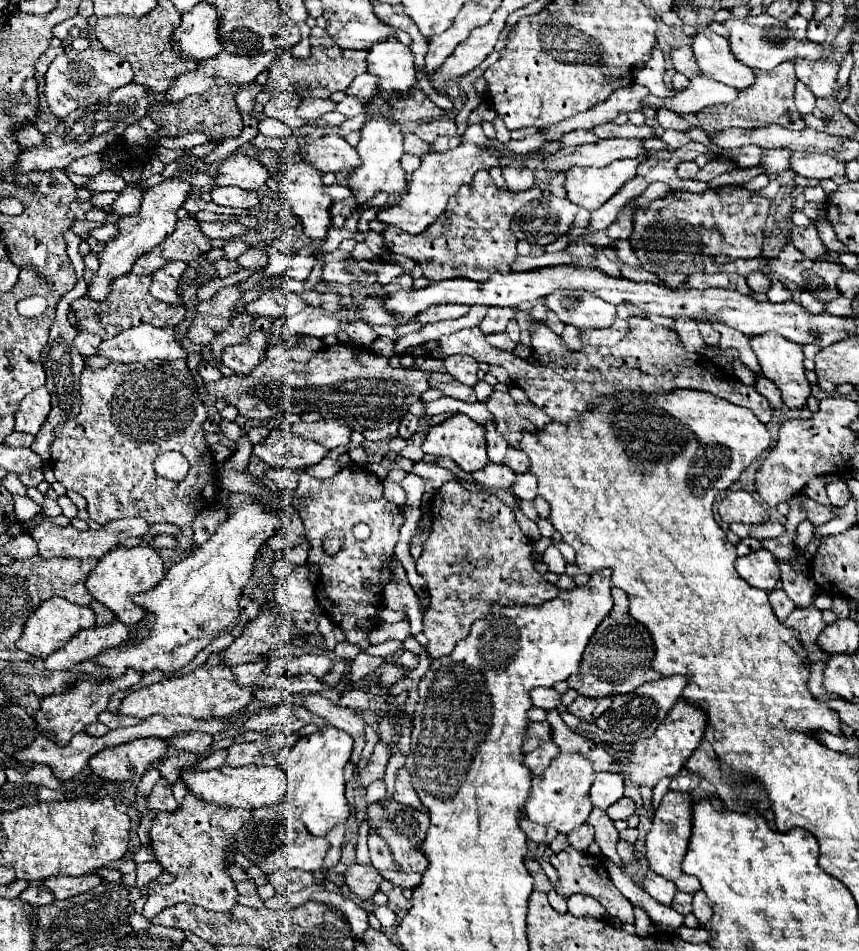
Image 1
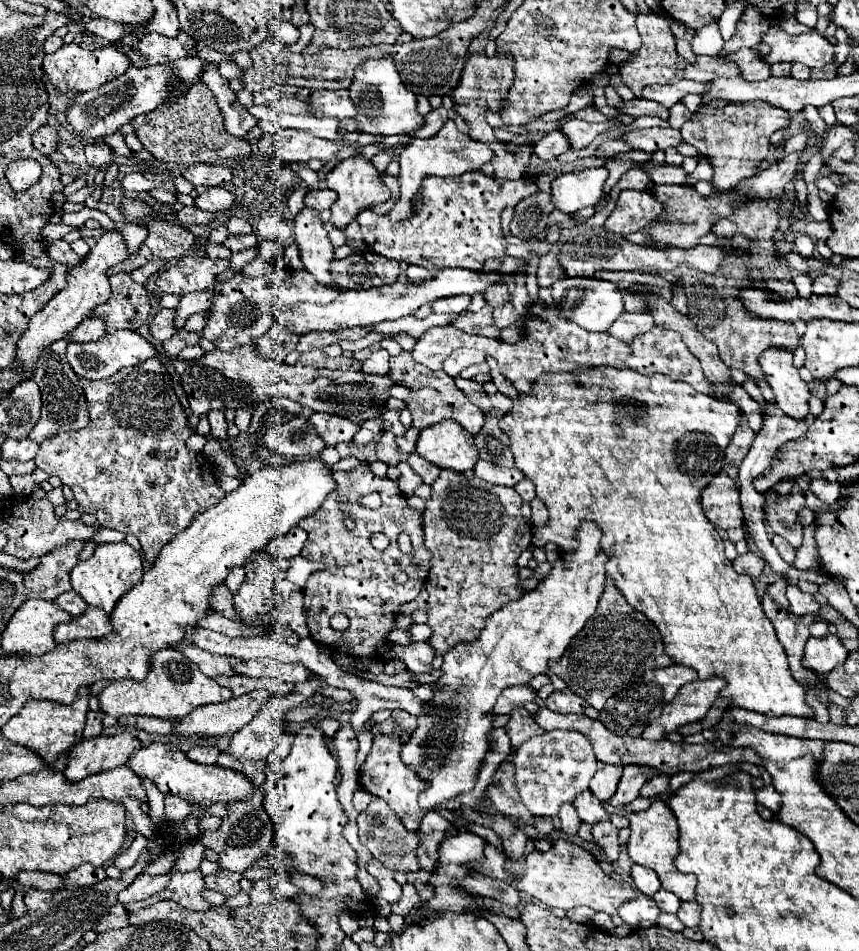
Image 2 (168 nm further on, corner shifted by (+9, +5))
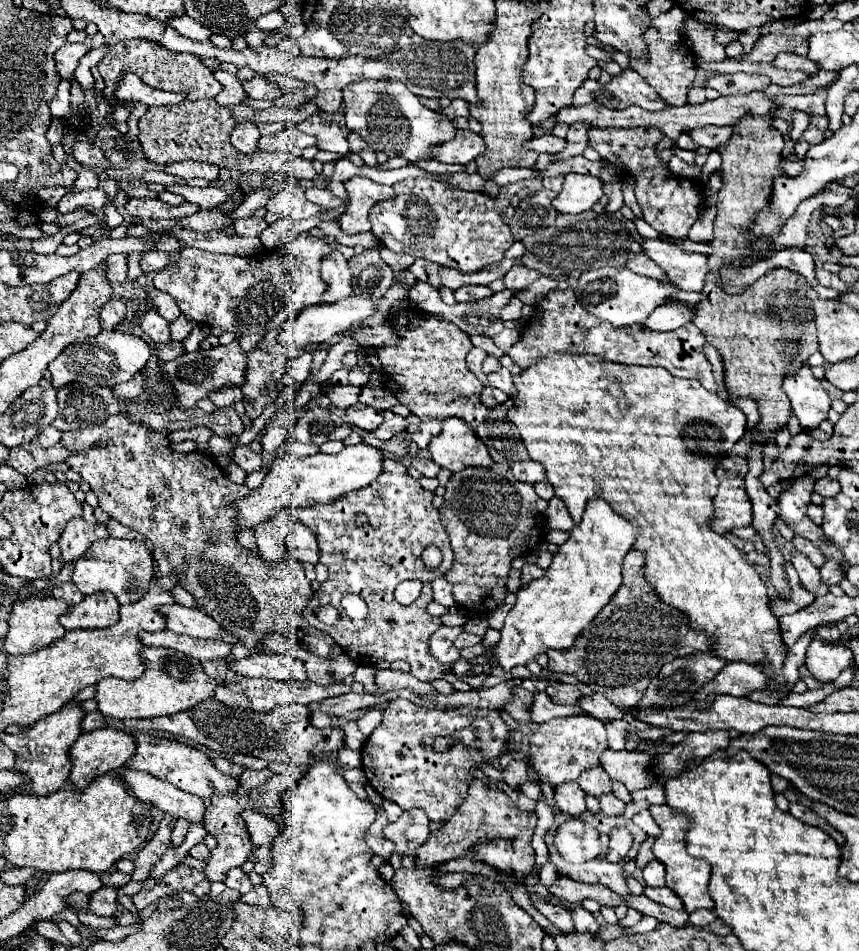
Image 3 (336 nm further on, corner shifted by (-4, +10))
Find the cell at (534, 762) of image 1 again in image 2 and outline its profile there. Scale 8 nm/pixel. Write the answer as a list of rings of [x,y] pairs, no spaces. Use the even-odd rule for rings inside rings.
[[[512,709],[510,711],[510,721],[504,727],[508,731],[508,737],[516,749],[516,745],[520,745],[522,741],[526,741],[530,735],[538,735],[544,733],[542,727],[536,725],[536,721],[530,717],[530,713],[526,709]]]

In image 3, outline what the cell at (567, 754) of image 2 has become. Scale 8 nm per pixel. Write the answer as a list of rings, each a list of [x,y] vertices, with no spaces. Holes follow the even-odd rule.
[[[593,716],[555,718],[539,724],[529,736],[529,764],[539,782],[549,782],[553,788],[563,782],[575,782],[585,770],[601,766],[599,756],[607,750],[605,724]]]

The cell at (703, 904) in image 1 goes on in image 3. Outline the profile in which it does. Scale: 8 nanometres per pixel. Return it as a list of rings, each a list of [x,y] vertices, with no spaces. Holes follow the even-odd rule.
[[[701,908],[701,910],[695,910],[695,912],[689,914],[689,922],[691,922],[693,926],[699,926],[699,928],[711,924],[713,920],[715,920],[713,910],[705,910],[705,908]]]

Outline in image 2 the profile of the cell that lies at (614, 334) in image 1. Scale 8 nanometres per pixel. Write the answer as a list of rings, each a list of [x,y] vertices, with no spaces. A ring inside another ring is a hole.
[[[622,313],[618,321],[608,329],[610,335],[620,341],[632,341],[636,335],[642,335],[654,327],[654,319],[650,313]]]

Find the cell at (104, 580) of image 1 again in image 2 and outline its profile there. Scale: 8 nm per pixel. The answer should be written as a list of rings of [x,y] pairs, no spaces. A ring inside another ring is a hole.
[[[104,543],[96,545],[92,557],[88,561],[80,561],[72,573],[70,573],[70,583],[72,591],[76,591],[88,605],[100,607],[106,613],[114,609],[118,599],[128,593],[130,587],[138,585],[142,581],[144,567],[142,567],[142,557],[136,549],[132,549],[128,543]]]

